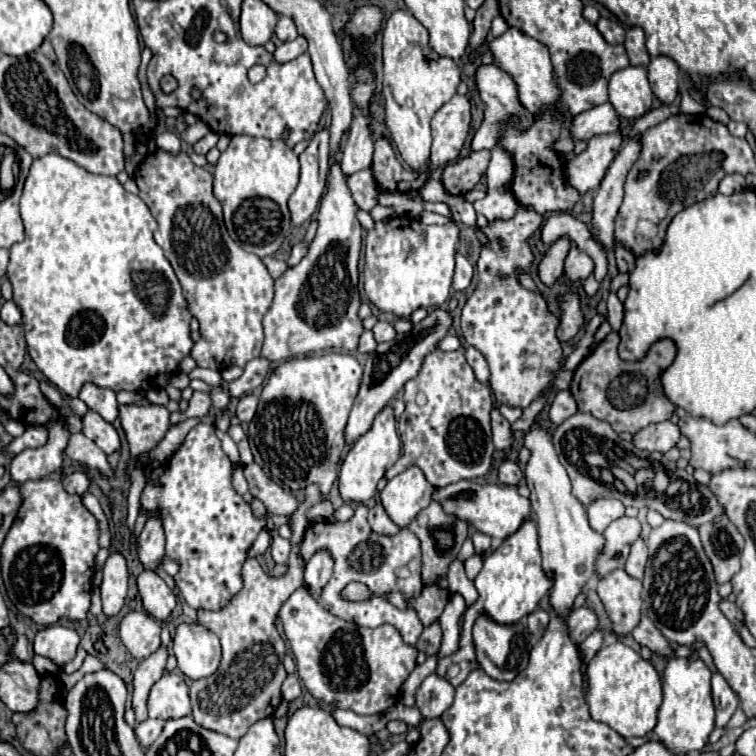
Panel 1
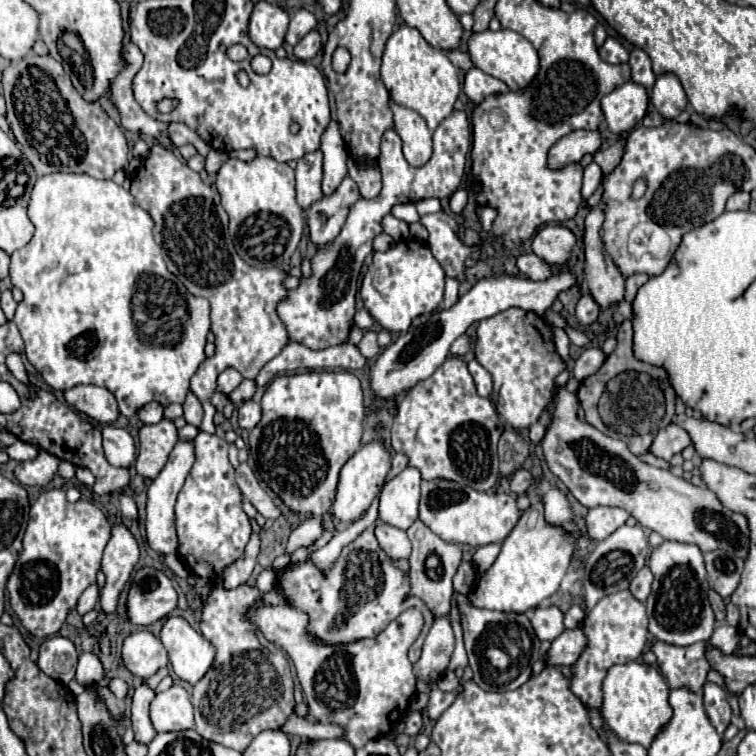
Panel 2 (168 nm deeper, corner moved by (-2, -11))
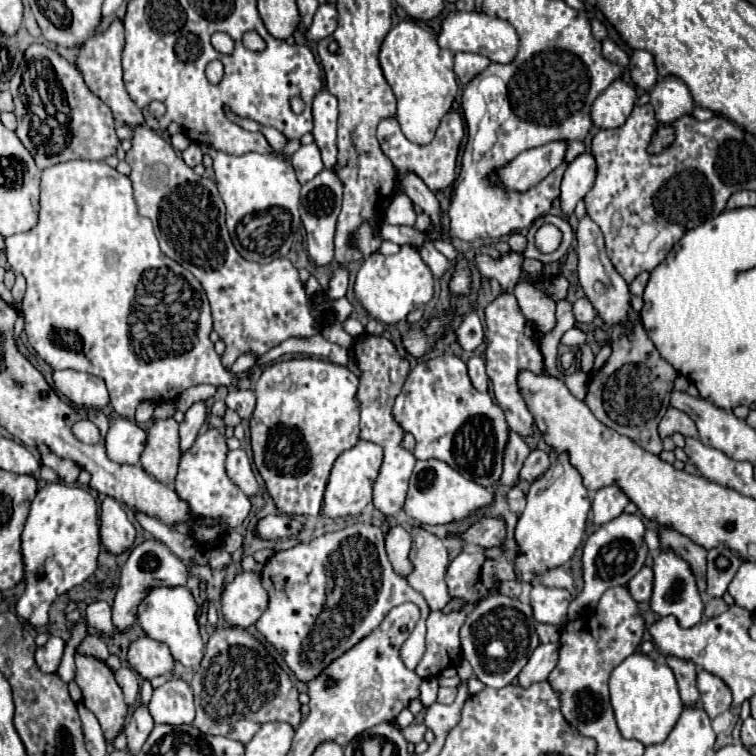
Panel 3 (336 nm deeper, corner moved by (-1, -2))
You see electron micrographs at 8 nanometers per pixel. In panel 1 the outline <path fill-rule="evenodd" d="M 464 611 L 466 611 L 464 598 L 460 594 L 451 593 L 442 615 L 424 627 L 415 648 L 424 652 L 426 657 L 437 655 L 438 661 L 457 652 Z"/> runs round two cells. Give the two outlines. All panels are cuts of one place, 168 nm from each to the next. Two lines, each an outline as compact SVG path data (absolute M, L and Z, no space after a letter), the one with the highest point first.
M451 593L442 615L438 618L443 633L441 645L437 653L438 661L457 652L464 611L466 611L464 598L460 594Z
M435 620L432 624L429 624L429 626L424 627L422 634L418 637L417 644L415 644L415 648L420 652L424 652L426 657L437 655L442 638L443 633L440 623L438 620Z

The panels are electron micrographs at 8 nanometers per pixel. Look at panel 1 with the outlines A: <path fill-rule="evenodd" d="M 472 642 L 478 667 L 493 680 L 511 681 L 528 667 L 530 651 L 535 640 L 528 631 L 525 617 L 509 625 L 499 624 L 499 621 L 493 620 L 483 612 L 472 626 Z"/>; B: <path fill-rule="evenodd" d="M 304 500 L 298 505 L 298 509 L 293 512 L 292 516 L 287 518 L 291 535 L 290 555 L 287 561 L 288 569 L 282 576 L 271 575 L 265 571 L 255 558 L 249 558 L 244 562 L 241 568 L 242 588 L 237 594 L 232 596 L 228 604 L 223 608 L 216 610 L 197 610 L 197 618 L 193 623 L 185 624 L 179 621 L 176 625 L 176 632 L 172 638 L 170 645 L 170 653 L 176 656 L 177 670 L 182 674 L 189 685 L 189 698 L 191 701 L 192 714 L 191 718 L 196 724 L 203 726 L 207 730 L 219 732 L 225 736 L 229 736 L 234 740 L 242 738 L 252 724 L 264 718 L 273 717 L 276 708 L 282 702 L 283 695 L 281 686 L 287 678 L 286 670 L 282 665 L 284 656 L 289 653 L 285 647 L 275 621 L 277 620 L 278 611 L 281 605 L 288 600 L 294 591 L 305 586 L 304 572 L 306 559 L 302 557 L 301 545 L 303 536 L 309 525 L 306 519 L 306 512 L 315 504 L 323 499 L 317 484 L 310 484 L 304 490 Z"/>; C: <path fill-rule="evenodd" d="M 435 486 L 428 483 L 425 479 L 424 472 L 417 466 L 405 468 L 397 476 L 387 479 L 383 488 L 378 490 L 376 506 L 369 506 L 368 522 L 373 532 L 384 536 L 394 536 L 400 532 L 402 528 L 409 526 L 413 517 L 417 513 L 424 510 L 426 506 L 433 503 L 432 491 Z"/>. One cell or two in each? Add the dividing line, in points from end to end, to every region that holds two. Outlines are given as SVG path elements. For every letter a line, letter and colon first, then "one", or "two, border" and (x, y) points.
A: one
B: two, border (196, 621), (217, 635), (220, 643), (220, 659), (217, 667), (210, 675), (188, 682)
C: two, border (377, 500), (387, 515), (400, 529)

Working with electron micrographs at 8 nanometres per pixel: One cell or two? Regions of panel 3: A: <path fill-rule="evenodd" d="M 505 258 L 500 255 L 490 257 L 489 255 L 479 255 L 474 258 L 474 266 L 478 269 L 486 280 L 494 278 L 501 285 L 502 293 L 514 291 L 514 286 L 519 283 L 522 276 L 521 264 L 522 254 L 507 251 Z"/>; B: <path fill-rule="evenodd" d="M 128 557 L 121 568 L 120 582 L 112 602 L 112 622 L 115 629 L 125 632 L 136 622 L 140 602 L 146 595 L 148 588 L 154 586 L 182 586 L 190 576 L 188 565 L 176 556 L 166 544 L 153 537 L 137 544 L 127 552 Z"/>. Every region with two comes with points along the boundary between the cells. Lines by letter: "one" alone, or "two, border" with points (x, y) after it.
A: one
B: one

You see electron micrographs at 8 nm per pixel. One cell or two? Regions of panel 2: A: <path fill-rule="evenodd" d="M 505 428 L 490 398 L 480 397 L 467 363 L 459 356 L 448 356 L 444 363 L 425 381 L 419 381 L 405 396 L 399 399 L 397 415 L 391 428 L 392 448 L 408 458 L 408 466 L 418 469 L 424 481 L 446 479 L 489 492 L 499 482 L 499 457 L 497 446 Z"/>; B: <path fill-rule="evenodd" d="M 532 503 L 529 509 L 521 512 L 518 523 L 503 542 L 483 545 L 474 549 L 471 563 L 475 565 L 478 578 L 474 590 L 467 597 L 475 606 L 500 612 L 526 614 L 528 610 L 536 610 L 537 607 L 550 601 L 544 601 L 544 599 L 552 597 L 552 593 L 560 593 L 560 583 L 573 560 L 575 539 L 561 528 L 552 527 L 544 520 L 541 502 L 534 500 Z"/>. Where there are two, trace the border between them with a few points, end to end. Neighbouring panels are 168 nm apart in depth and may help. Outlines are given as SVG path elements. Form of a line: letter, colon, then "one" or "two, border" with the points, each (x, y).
A: one
B: two, border (500, 543), (497, 557), (489, 567), (478, 574)

